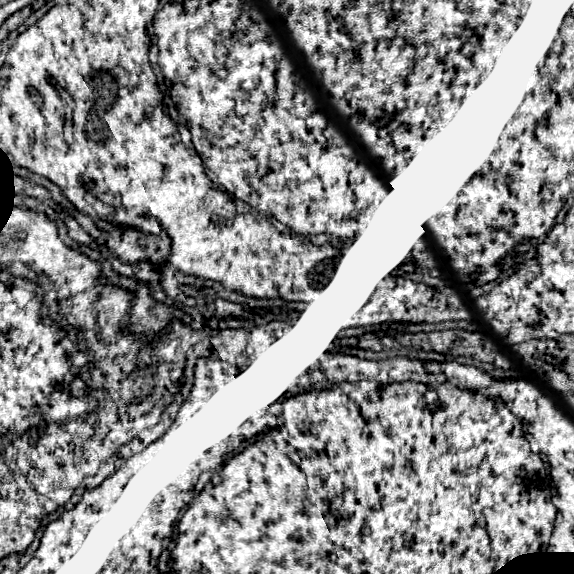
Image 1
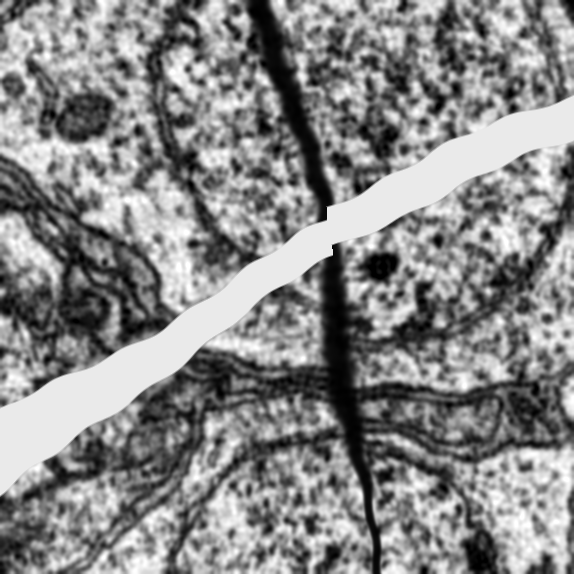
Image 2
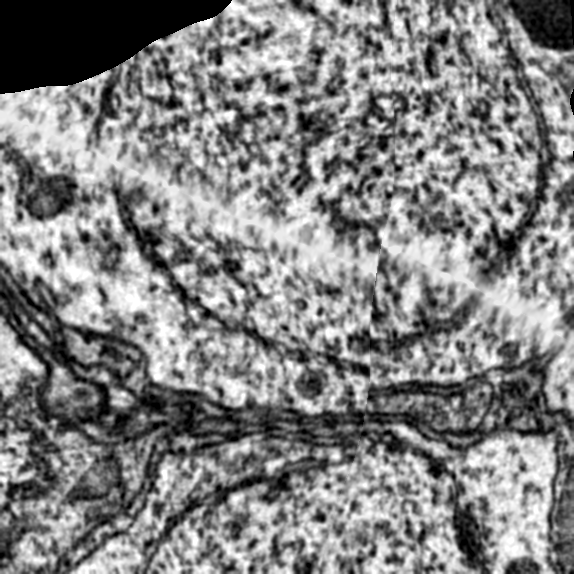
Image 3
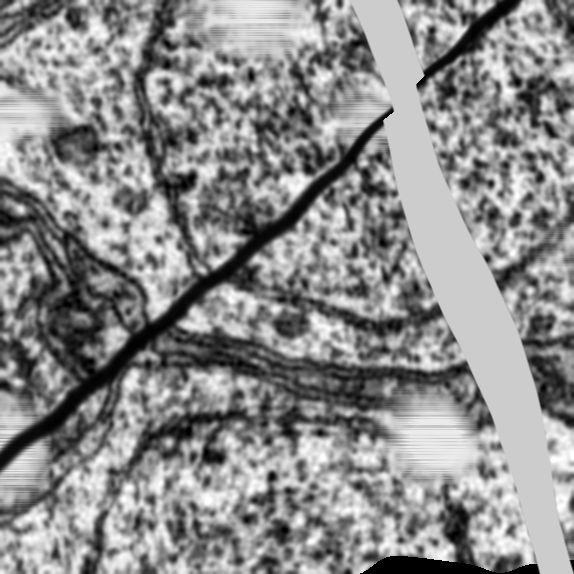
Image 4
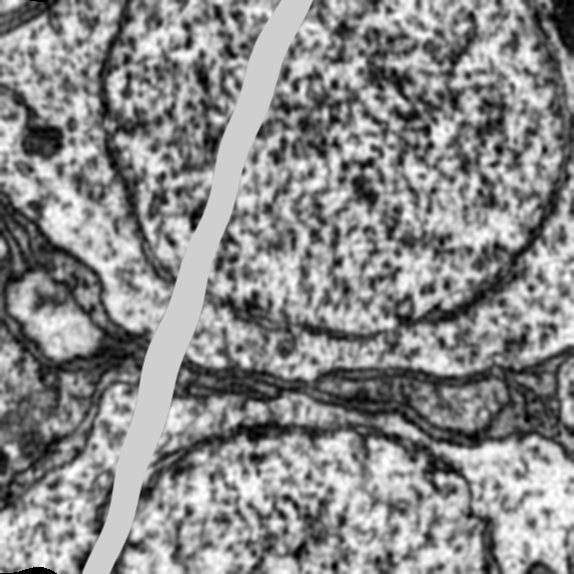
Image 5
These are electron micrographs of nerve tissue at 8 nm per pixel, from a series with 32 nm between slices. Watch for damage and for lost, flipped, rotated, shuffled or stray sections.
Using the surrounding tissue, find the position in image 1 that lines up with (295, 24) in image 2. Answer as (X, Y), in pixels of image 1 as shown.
(302, 2)

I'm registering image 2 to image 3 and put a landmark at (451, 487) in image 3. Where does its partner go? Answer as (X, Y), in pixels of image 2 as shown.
(460, 506)

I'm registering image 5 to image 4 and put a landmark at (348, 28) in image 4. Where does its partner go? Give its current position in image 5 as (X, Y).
(331, 17)

